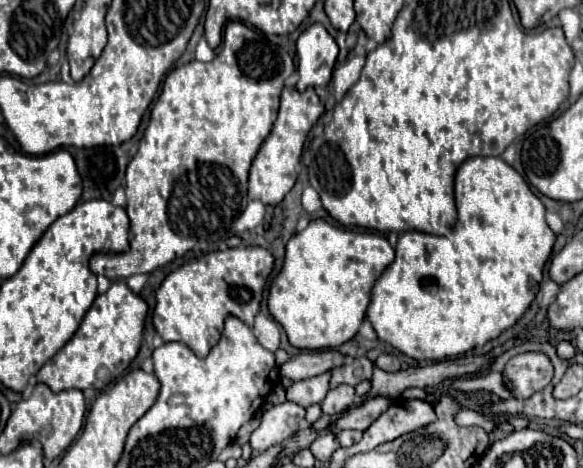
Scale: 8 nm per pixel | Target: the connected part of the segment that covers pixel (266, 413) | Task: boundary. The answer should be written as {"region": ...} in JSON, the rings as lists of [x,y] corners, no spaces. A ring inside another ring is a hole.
{"region":[[[295,402],[275,404],[263,410],[261,424],[251,434],[251,440],[249,440],[251,448],[255,452],[265,452],[269,446],[285,442],[297,432],[303,418],[305,418],[305,408],[297,406]]]}

